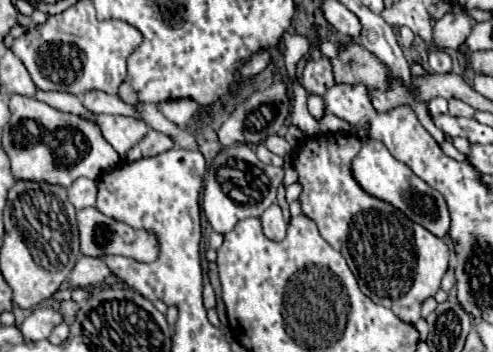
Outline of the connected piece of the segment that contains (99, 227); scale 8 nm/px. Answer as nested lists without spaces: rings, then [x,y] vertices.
[[[96,208],[78,210],[78,230],[80,230],[80,250],[86,256],[100,258],[102,254],[120,254],[136,262],[152,262],[160,254],[160,246],[156,244],[156,236],[152,232],[134,230],[122,222],[102,216]]]

